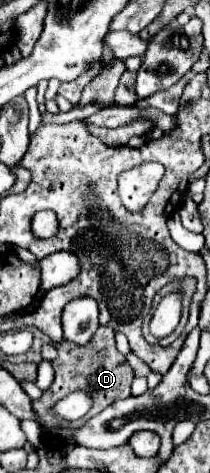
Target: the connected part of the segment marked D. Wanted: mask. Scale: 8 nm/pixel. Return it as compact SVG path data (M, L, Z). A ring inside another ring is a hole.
M99 327L97 333L93 335L93 339L87 345L71 345L69 341L61 341L57 343L59 349L59 357L53 363L55 369L55 379L51 383L51 387L47 391L43 391L43 395L35 401L31 401L33 411L41 423L41 427L49 433L49 429L71 429L77 427L77 423L69 423L57 417L49 417L47 409L49 403L57 403L59 399L63 399L65 395L69 395L71 391L83 389L91 395L93 399L93 407L89 411L87 417L93 417L97 413L101 413L107 405L111 405L113 401L117 401L119 397L129 397L131 395L131 381L133 381L133 369L127 363L125 355L121 355L115 347L115 333L111 327ZM95 353L105 353L105 355L95 355Z

